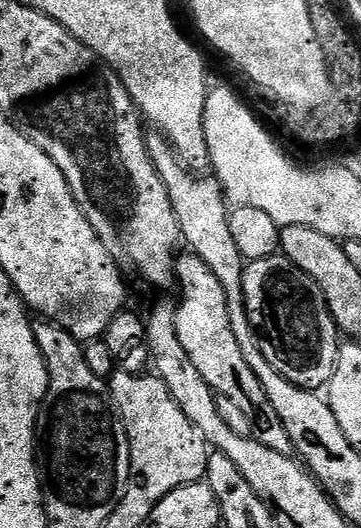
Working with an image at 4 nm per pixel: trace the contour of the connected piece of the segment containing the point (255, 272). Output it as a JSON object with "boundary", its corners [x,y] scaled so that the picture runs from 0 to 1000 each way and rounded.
{"boundary":[[[767,481],[751,485],[748,489],[726,489],[723,492],[695,494],[695,498],[679,506],[676,566],[687,578],[687,598],[698,604],[698,616],[715,625],[720,661],[731,667],[737,686],[748,686],[748,693],[759,693],[759,701],[770,701],[770,708],[781,708],[781,716],[792,716],[803,723],[814,723],[823,731],[828,731],[828,735],[859,735],[867,739],[895,737],[931,699],[931,680],[942,674],[947,636],[934,623],[925,602],[914,595],[914,580],[903,572],[903,564],[892,557],[892,549],[881,542],[881,534],[870,534],[870,527],[859,527],[859,519],[848,519],[848,511],[837,511],[825,504],[814,504],[814,496],[803,496],[795,485]]]}

